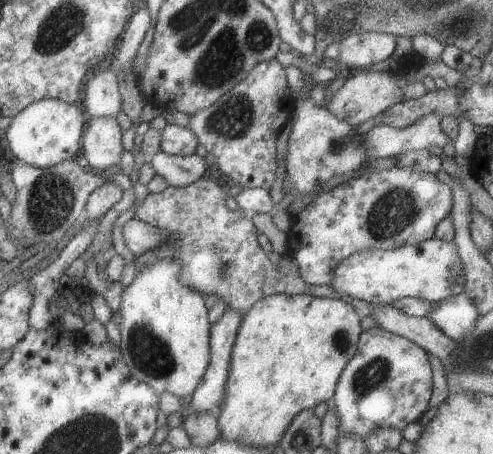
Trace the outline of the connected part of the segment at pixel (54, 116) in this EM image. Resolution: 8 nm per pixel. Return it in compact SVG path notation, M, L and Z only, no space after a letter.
M40 99L31 102L11 118L7 129L1 133L5 148L15 162L35 167L49 167L74 160L81 155L81 136L85 122L81 107L56 99Z

